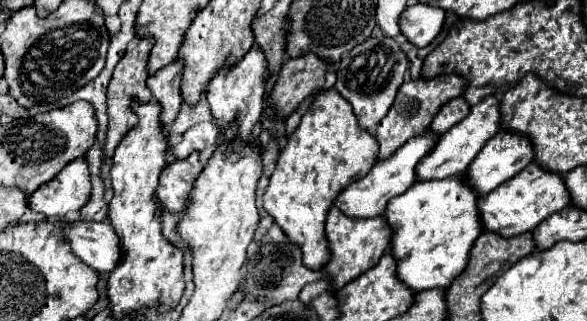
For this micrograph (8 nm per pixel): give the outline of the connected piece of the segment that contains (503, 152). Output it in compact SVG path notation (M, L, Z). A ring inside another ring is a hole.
M498 133L484 145L484 149L476 155L472 165L466 169L466 183L474 191L480 191L484 195L488 191L496 189L500 183L512 179L530 161L532 161L532 145L528 145L528 141L520 141L520 137L516 137L516 133Z

